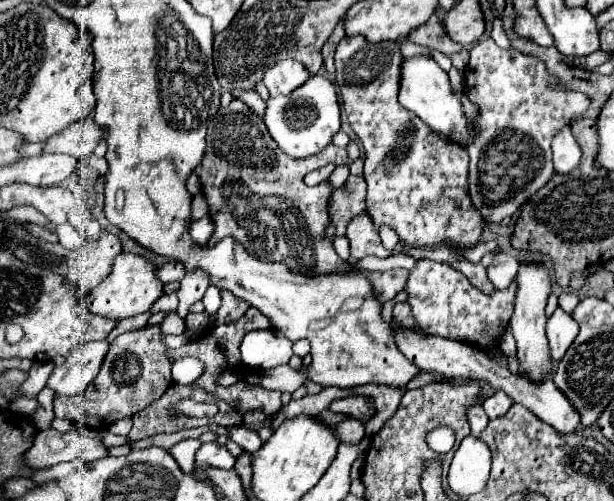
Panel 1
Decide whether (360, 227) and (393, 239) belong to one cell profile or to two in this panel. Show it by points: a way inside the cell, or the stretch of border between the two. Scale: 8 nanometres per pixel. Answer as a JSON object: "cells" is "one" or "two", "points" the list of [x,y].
{"cells":"two","points":[[377,227],[383,246],[388,251],[391,251],[393,253]]}

